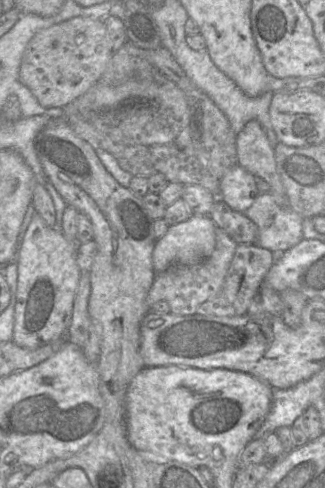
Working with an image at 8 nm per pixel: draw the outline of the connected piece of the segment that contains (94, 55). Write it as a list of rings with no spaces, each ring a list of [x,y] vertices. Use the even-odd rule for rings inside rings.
[[[74,17],[34,35],[23,54],[19,78],[43,107],[65,107],[97,83],[112,56],[103,19]]]

